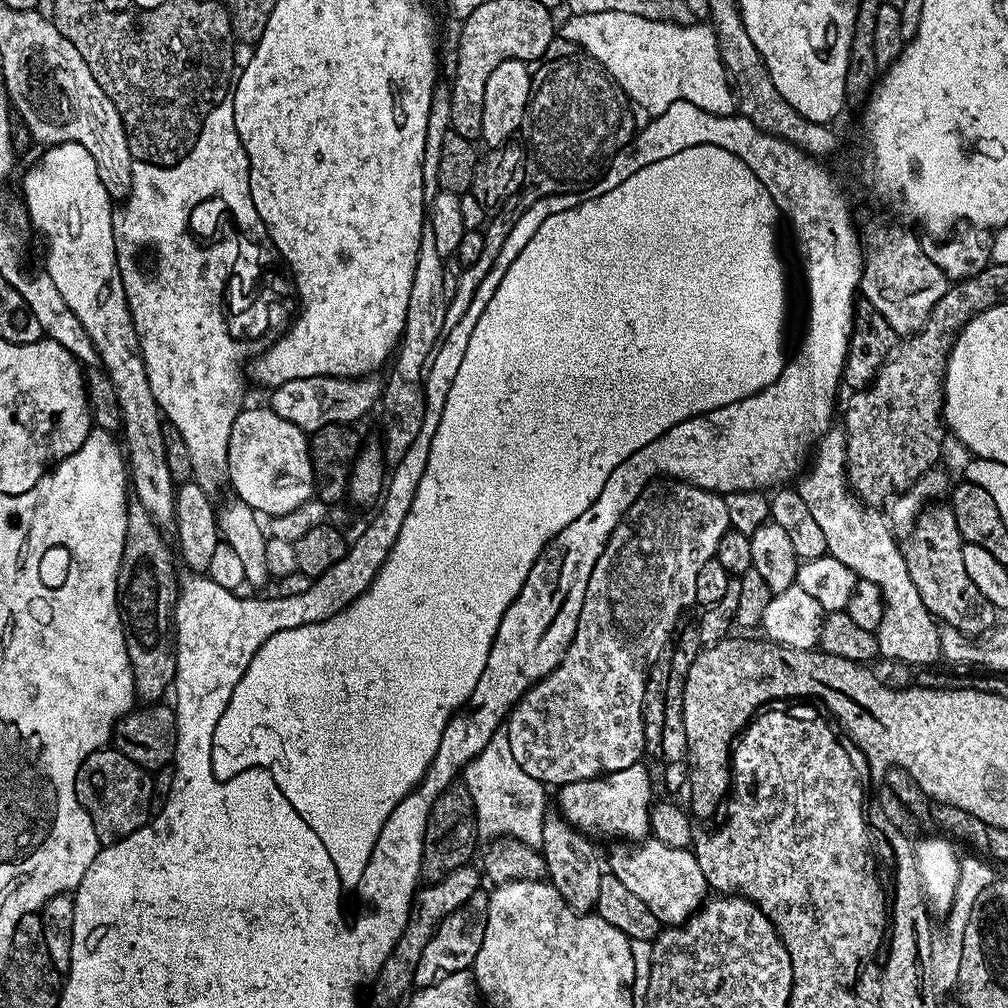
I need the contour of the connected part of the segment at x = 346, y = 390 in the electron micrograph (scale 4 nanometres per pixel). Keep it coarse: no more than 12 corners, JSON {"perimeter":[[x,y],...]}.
{"perimeter":[[375,375],[294,378],[274,414],[311,434],[377,407]]}

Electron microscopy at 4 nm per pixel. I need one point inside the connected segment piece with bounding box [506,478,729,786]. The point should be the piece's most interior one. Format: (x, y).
(585, 718)

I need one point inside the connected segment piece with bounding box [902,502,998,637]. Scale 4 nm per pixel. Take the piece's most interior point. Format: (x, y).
(933, 553)

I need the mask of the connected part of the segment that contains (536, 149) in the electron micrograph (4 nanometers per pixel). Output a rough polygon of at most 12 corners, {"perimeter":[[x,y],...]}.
{"perimeter":[[591,56],[549,59],[526,117],[526,180],[577,192],[637,131]]}

